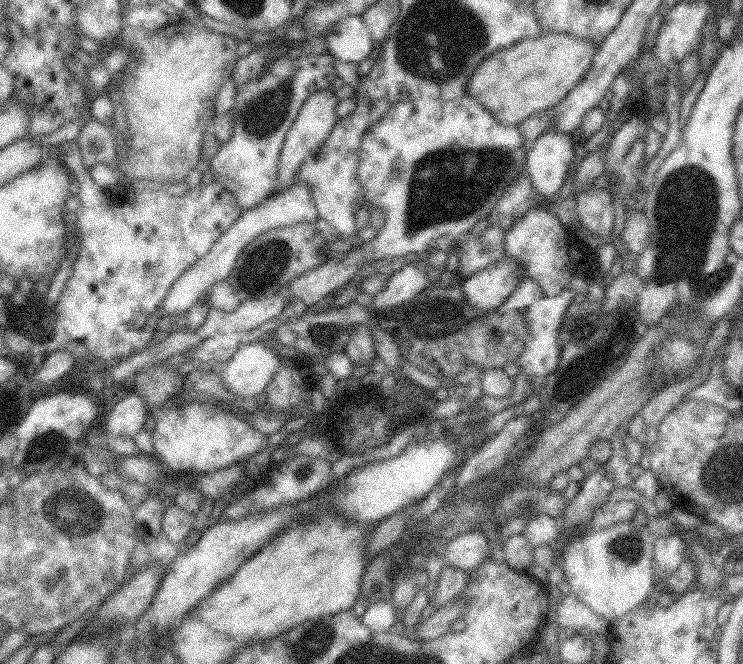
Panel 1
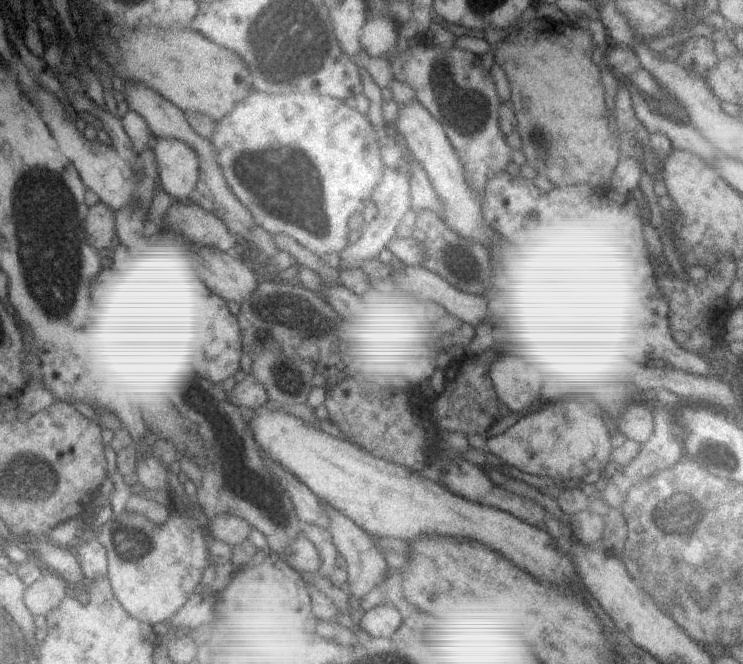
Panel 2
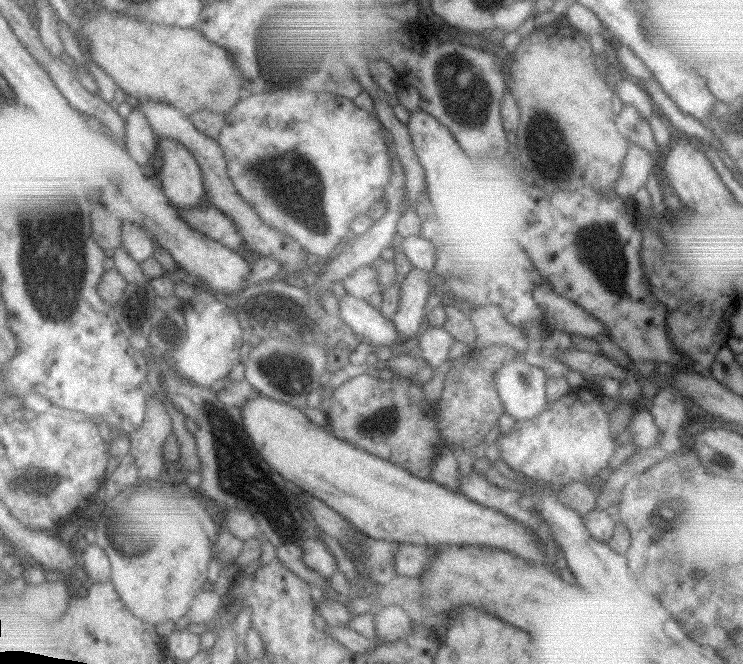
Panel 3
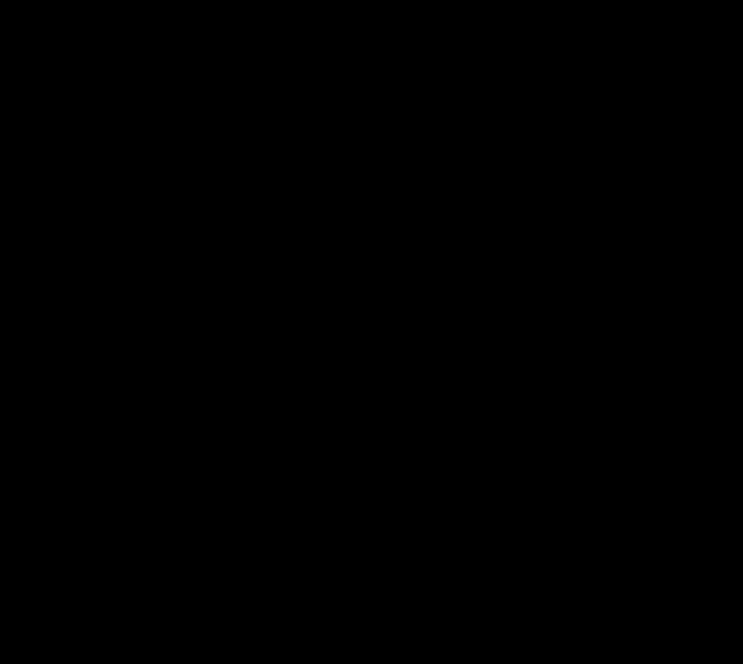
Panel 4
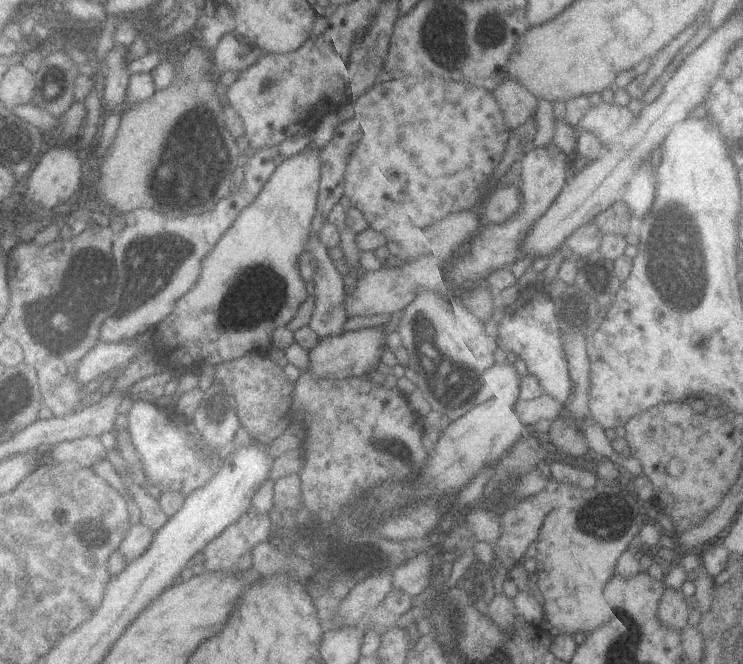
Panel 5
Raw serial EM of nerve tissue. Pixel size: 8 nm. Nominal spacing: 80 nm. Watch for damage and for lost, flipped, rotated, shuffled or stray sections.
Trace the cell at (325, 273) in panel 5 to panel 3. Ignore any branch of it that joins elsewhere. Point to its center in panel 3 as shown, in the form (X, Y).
(410, 314)

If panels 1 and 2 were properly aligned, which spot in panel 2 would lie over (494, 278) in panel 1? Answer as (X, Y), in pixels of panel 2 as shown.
(232, 275)

